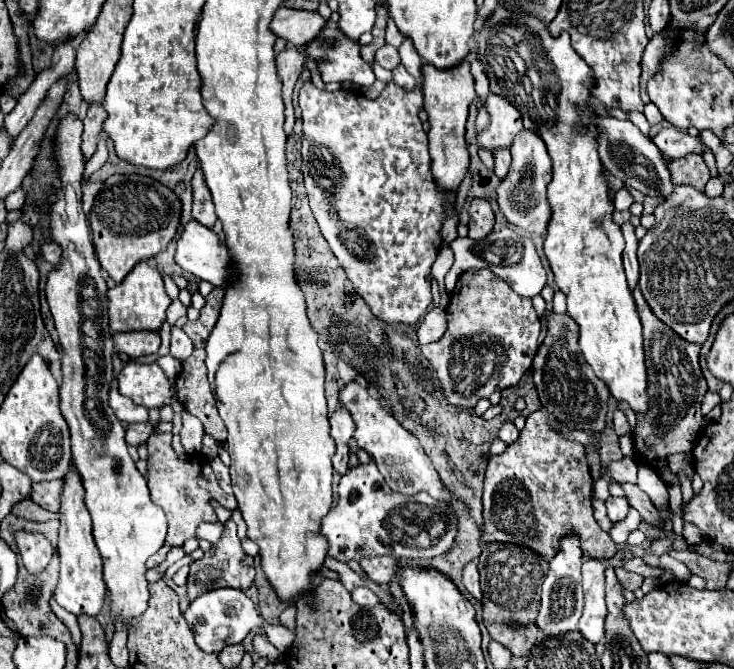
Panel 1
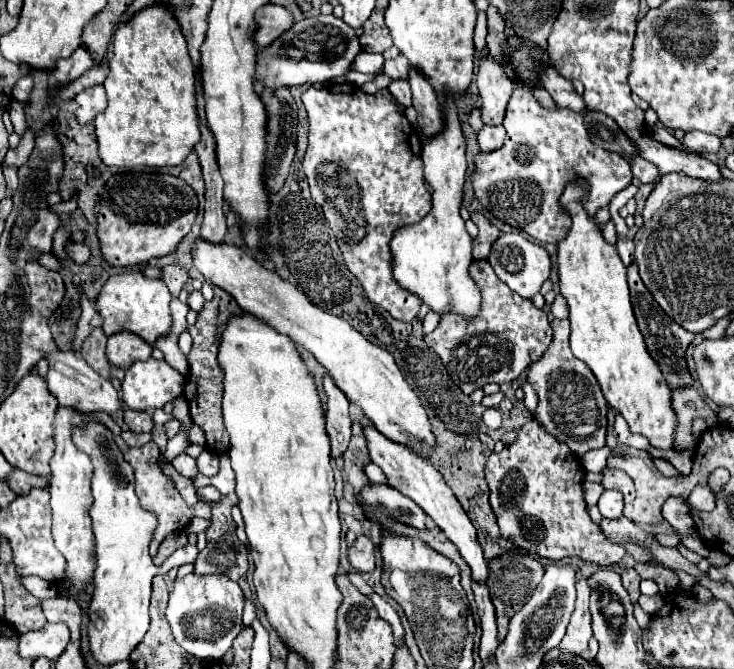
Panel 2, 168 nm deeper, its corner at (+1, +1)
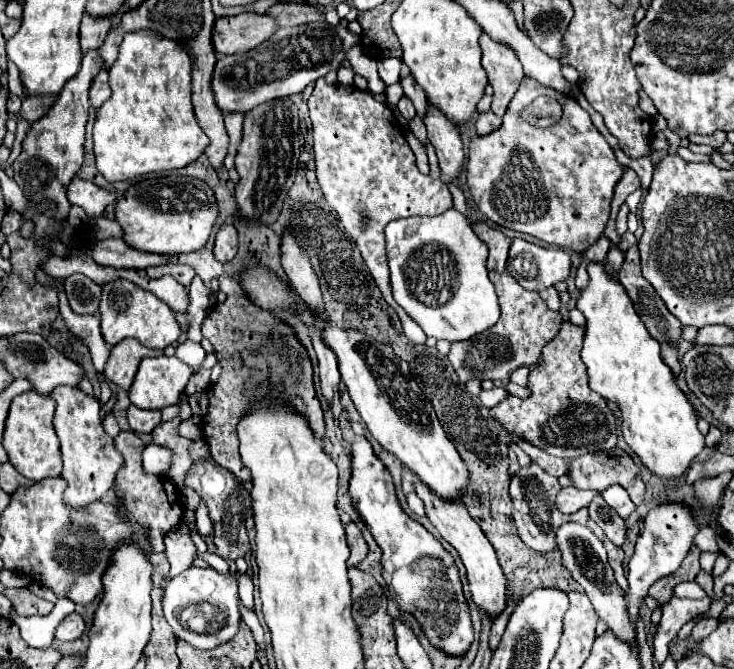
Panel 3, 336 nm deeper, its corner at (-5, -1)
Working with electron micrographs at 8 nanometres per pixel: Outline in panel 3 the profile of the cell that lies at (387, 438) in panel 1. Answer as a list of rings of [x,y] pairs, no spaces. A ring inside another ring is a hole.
[[[414,476],[414,486],[416,486],[416,494],[422,498],[424,506],[426,506],[426,516],[432,522],[432,526],[440,532],[440,536],[452,544],[458,550],[458,556],[466,568],[466,578],[468,578],[468,586],[470,586],[470,596],[472,602],[490,618],[496,618],[502,614],[502,610],[506,610],[506,588],[508,588],[508,580],[498,564],[496,552],[492,548],[492,544],[488,542],[488,538],[480,532],[480,526],[470,518],[470,514],[466,512],[462,502],[448,502],[448,500],[440,500],[438,496],[434,496],[430,492],[430,488],[426,488],[426,484],[422,484],[416,476]]]

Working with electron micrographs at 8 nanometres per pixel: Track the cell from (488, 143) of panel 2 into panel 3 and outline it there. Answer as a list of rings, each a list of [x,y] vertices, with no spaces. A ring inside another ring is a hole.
[[[484,112],[484,114],[478,114],[478,120],[476,120],[476,130],[480,136],[484,134],[490,134],[492,130],[496,130],[498,126],[502,124],[502,118],[500,116],[494,116],[494,112]]]

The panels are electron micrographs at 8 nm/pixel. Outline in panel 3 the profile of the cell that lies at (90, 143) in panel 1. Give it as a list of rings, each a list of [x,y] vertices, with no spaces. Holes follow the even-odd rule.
[[[100,72],[92,86],[90,86],[90,102],[94,108],[100,108],[110,98],[110,84],[108,84],[108,72]]]

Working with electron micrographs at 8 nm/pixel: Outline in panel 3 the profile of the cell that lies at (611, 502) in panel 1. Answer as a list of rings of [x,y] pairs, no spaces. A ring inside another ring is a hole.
[[[618,484],[606,488],[606,490],[602,492],[602,496],[604,496],[606,504],[608,504],[612,510],[616,510],[618,516],[622,516],[622,518],[630,516],[630,514],[634,512],[634,508],[636,508],[634,502],[630,500],[630,496],[626,494],[626,490],[624,490],[622,486],[618,486]]]

